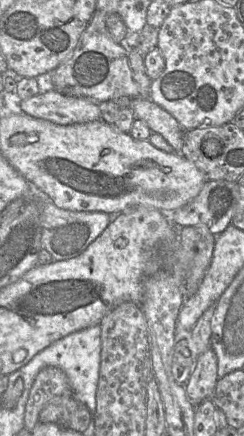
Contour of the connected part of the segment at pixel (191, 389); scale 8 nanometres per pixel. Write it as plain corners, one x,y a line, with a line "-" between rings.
209,348
197,358
191,376
185,384
187,397
191,403
197,406
210,398
218,379
217,356

